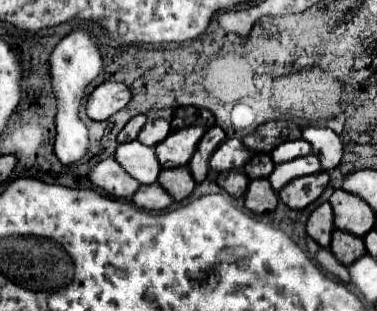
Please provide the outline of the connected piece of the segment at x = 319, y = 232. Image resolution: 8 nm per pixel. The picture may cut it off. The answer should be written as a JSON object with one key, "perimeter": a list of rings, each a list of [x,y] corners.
{"perimeter":[[[323,202],[319,204],[309,220],[307,220],[307,234],[323,248],[329,246],[331,242],[331,234],[333,234],[335,226],[333,226],[333,210],[331,210],[331,204],[329,202]]]}

